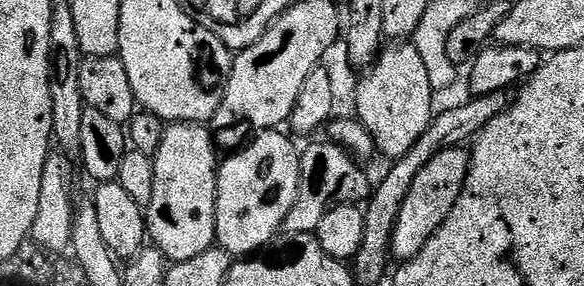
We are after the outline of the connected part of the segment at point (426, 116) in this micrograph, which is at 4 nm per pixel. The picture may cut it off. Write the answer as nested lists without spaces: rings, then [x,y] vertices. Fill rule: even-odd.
[[[397,42],[390,46],[393,47],[386,47],[376,64],[358,79],[355,116],[369,132],[376,151],[390,156],[389,160],[394,162],[415,146],[434,120],[435,93],[431,78],[427,78],[427,66],[413,43]]]

